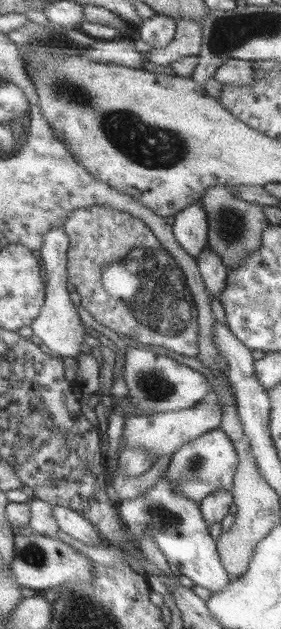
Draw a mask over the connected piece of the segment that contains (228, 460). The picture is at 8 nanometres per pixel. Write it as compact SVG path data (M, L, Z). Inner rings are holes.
M218 428L181 445L181 448L173 453L163 474L167 476L171 486L175 486L177 494L201 502L211 492L231 491L233 472L235 472L237 463L238 458L231 441Z

